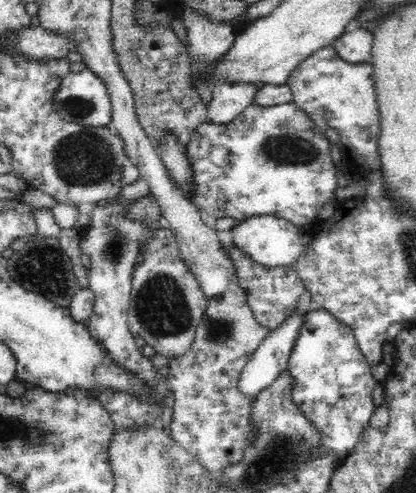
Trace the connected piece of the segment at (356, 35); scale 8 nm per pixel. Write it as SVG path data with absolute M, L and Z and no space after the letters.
M352 25L331 44L342 59L350 63L367 63L372 58L374 34L366 26Z

